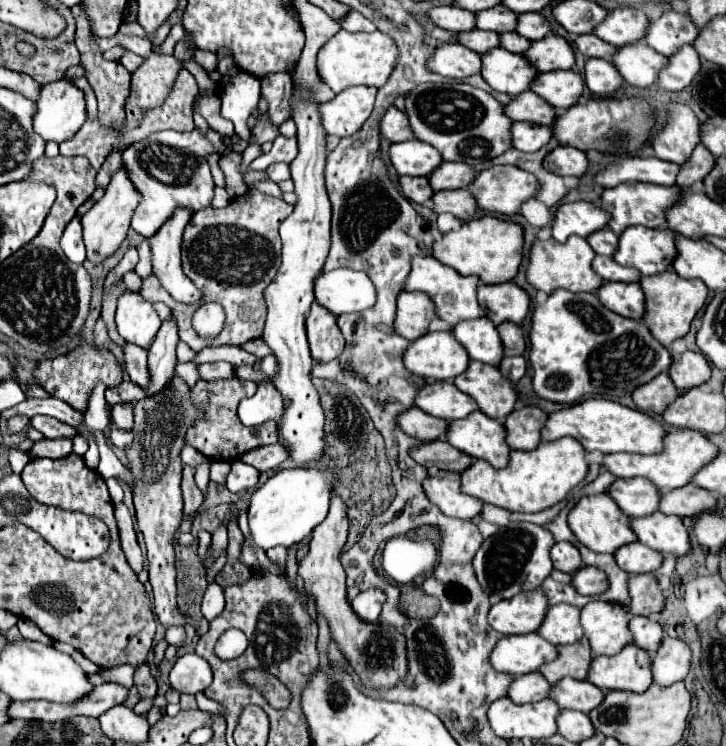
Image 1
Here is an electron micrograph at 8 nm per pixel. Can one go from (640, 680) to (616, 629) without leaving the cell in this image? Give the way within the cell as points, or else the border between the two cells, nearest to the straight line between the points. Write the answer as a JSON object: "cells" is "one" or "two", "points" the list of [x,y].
{"cells":"two","points":[[594,656],[613,656],[619,654],[622,651],[622,648],[625,648],[626,646],[628,646],[628,644],[632,643]]}

